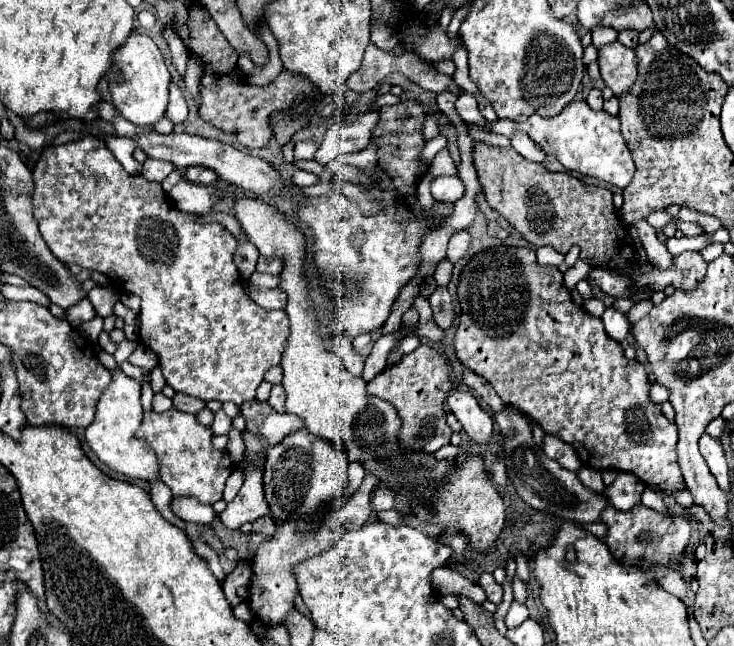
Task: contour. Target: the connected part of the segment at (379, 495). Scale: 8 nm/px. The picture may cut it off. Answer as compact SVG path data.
M386 486L376 488L374 494L372 494L372 506L374 506L376 512L390 510L394 506L394 492L390 488L386 488Z

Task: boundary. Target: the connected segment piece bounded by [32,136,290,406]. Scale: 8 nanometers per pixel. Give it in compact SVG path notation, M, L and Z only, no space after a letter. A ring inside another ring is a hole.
M84 136L60 146L48 146L34 174L34 218L52 254L64 264L78 264L102 272L116 290L142 298L140 344L150 348L158 360L166 384L176 392L202 400L240 402L254 400L264 372L280 364L288 336L288 320L282 310L264 310L244 292L242 278L234 266L238 242L218 222L198 222L200 214L178 210L158 182L130 176L114 158L108 146Z

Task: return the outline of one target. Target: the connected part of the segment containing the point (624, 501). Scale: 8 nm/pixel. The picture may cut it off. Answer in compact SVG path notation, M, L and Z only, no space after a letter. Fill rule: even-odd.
M620 472L618 478L604 490L616 510L632 510L642 496L642 482L636 476Z

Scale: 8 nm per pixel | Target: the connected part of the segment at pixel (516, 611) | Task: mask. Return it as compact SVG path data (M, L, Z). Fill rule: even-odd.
M512 602L512 606L510 606L504 622L506 622L508 628L516 628L516 626L520 626L526 618L528 618L526 606L524 606L524 604L518 604L518 602Z

